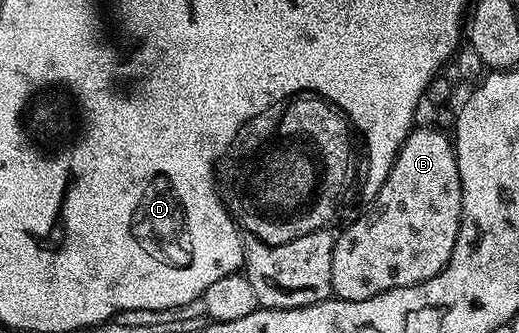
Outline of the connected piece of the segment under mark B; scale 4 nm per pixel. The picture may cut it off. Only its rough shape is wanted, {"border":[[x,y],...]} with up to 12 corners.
{"border":[[417,127],[331,259],[333,297],[423,283],[461,222],[457,150]]}

